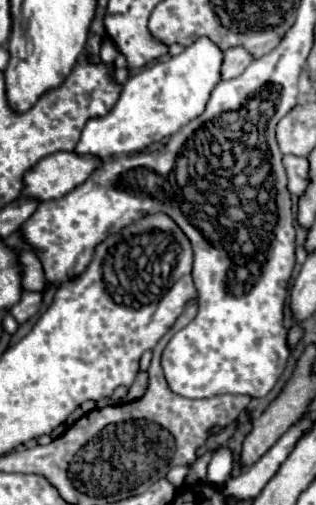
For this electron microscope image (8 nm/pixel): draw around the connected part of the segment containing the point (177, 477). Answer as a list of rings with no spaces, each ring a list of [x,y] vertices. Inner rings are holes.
[[[189,465],[177,466],[172,468],[166,475],[166,479],[175,486],[183,484],[186,476],[190,472],[191,467]]]

